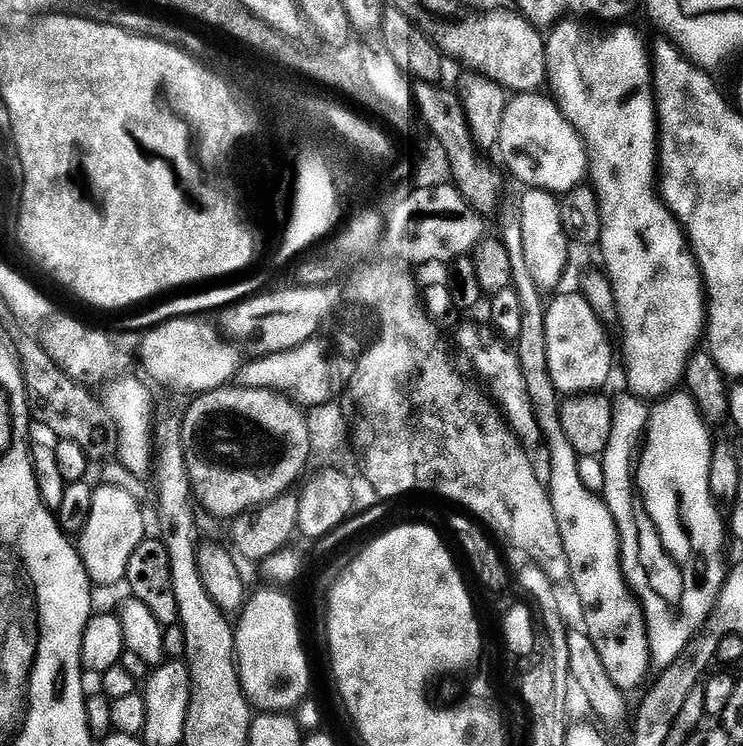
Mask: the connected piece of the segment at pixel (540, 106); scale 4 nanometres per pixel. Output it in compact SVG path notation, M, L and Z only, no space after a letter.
M516 94L509 99L500 127L498 153L524 186L565 194L589 179L588 146L580 131L562 114L555 99L545 96Z

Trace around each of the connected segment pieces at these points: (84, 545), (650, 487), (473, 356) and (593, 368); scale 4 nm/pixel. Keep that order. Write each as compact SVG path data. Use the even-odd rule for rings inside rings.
M108 484L93 491L93 505L84 527L78 532L80 560L93 585L116 584L124 580L126 566L130 566L130 554L146 538L144 532L144 512L140 504L124 488Z
M687 391L669 393L663 398L657 399L649 407L643 399L633 396L631 393L623 393L624 396L613 401L614 428L611 430L610 442L602 457L606 470L606 486L602 498L611 510L611 516L615 520L616 529L620 538L621 569L624 571L624 579L632 590L633 595L640 603L644 612L644 621L648 627L648 651L651 663L657 664L657 669L668 668L671 663L682 654L682 650L692 640L704 625L704 621L711 614L716 605L717 593L721 589L722 581L726 576L726 565L720 561L720 547L724 544L724 532L726 536L726 520L720 517L721 509L715 503L710 492L709 476L711 458L713 454L714 440L710 438L708 428L704 421L705 417L698 407L694 397Z
M464 324L456 332L456 344L468 355L468 360L476 367L481 382L488 387L487 395L494 401L513 437L523 449L524 458L531 466L533 474L541 482L547 482L552 474L552 451L546 447L544 431L540 428L536 408L532 405L532 392L526 386L520 357L513 349L511 352L507 348L509 345L503 339L497 338L488 328L487 330L476 324Z
M583 294L576 296L560 296L556 301L547 305L544 314L544 330L546 332L546 358L552 385L560 394L583 394L603 389L608 375L612 372L612 348L604 334L605 327L594 310L590 310L590 302L586 302Z

